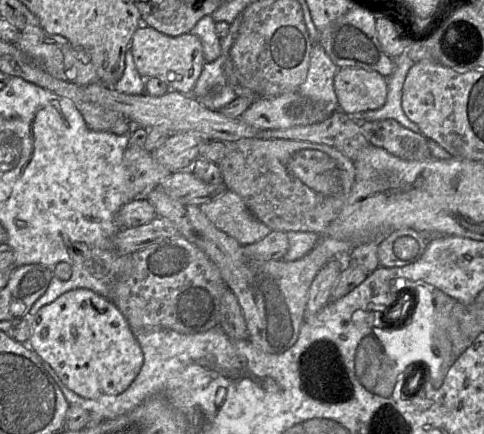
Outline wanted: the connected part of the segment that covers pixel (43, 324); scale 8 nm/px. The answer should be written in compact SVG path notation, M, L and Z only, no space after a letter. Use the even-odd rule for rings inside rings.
M78 288L65 292L64 294L60 295L56 300L54 300L52 303L43 306L35 314L35 316L30 315L29 323L30 322L31 322L32 332L31 332L31 337L28 341L29 347L34 352L36 352L43 361L45 361L51 366L51 368L57 373L57 375L59 376L59 378L67 388L69 388L75 394L77 394L78 396L84 399L93 400L93 399L98 399L102 396L115 396L121 394L132 384L134 379L139 374L139 371L143 365L144 357L142 350L132 330L130 329L130 326L128 325L128 322L126 321L125 317L122 315L122 313L119 311L119 309L116 307L116 305L113 302L111 302L109 299L101 295L96 294L91 290Z

